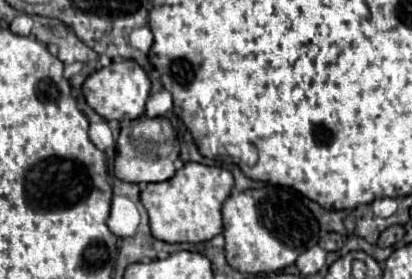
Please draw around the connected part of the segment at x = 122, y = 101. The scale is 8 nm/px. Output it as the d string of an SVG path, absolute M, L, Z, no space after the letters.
M123 60L123 62L111 62L107 68L101 68L93 72L83 82L83 96L87 104L105 120L125 120L125 118L139 118L145 112L145 102L151 92L151 82L145 74L145 70L135 60Z

